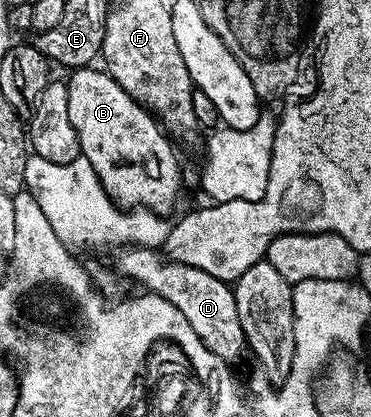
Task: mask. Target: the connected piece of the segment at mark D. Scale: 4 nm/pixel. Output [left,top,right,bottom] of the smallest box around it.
[117,247,248,363]

